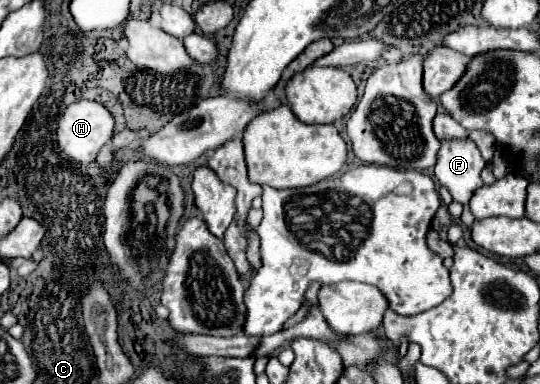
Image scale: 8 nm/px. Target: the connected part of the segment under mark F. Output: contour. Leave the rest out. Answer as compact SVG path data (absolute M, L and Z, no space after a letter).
M452 140L442 142L434 174L438 182L452 194L454 202L466 206L472 194L484 184L480 178L484 166L486 160L480 156L474 142Z

